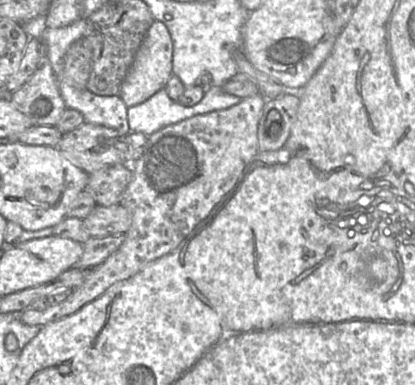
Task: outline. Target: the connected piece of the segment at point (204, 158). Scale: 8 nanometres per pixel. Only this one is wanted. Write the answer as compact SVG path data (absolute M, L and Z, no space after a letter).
M258 93L230 108L193 116L150 135L144 154L131 164L132 179L121 201L131 214L131 225L119 248L101 264L88 270L84 281L73 290L69 298L55 306L49 305L45 310L24 309L20 315L21 322L44 326L69 316L98 298L115 283L129 279L152 261L174 250L236 186L245 167L259 153L257 132L265 103L264 96Z

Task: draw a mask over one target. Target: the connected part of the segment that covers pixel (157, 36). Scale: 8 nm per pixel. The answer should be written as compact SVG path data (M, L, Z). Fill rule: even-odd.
M155 20L137 50L133 63L121 85L119 97L126 106L141 104L152 97L159 90L166 87L172 76L173 42L169 30L160 21Z

